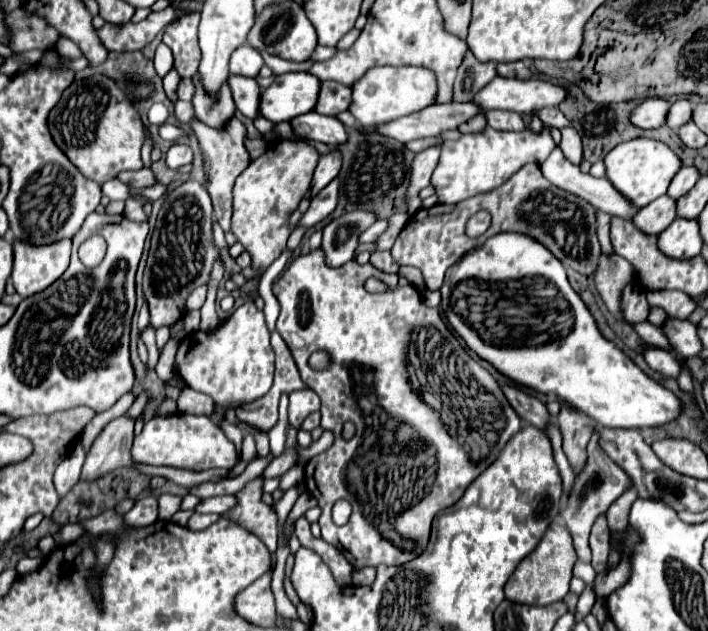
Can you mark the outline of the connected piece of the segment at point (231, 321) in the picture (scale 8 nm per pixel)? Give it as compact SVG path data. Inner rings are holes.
M249 299L235 309L213 331L197 331L179 343L177 373L195 391L207 393L217 405L243 405L263 397L273 385L273 349L269 345L269 329L263 311Z

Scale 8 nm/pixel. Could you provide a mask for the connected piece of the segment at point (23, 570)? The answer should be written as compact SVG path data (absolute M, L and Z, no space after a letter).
M24 556L20 559L16 566L19 575L26 575L31 571L37 570L43 564L43 558L30 558Z

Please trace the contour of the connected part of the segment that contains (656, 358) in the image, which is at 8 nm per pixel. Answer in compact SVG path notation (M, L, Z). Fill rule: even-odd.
M649 347L643 351L645 355L645 361L647 365L653 369L653 371L659 371L667 377L673 377L677 379L679 373L681 373L681 365L675 361L675 357L671 357L667 351L661 351L661 349L655 349L655 347Z

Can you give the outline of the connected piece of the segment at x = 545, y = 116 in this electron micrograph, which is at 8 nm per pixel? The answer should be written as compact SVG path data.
M545 107L545 109L541 109L541 111L537 111L537 117L543 121L543 123L547 123L547 125L551 125L551 127L569 127L569 121L561 115L561 111L557 109L557 107Z

